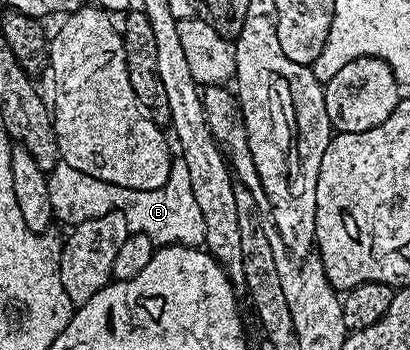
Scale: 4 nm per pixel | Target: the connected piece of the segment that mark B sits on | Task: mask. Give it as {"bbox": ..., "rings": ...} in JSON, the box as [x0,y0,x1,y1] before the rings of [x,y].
{"bbox":[48,158,206,248],"rings":[[[182,158],[173,159],[170,174],[158,190],[130,190],[126,186],[114,186],[110,182],[102,182],[102,178],[90,178],[90,174],[82,174],[82,170],[74,170],[74,166],[63,162],[57,162],[48,173],[48,189],[53,217],[67,226],[120,211],[126,218],[129,233],[146,234],[153,245],[185,244],[188,248],[199,248],[204,243],[206,224],[202,222],[202,210],[198,210],[194,190],[190,190],[190,173]]]}

